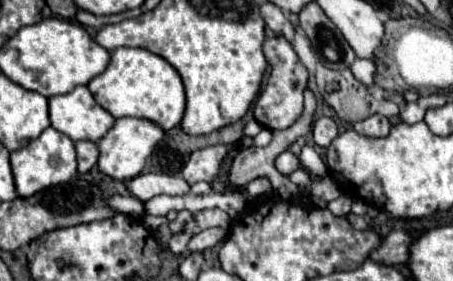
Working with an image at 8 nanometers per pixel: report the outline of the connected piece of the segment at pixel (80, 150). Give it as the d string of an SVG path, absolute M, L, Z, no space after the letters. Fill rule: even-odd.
M75 142L77 150L77 172L85 174L89 172L97 162L97 144L95 142Z

